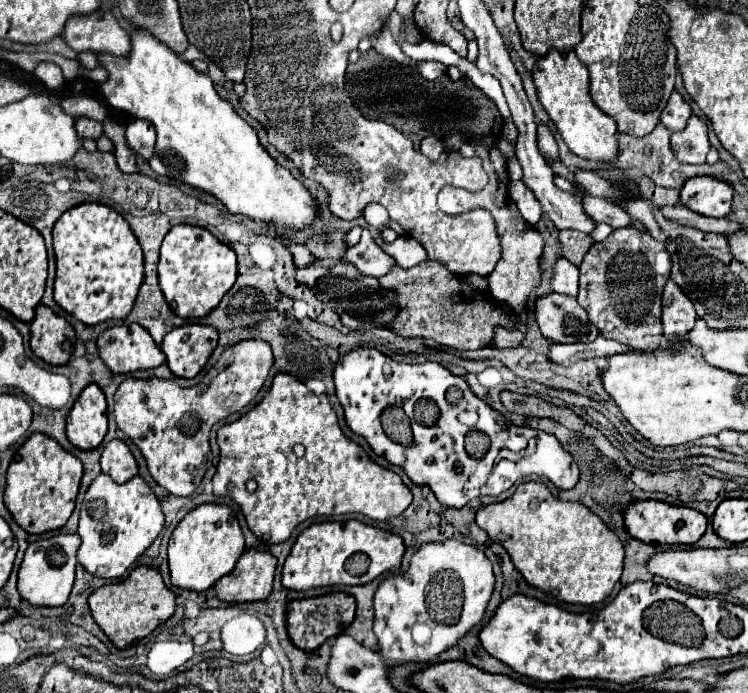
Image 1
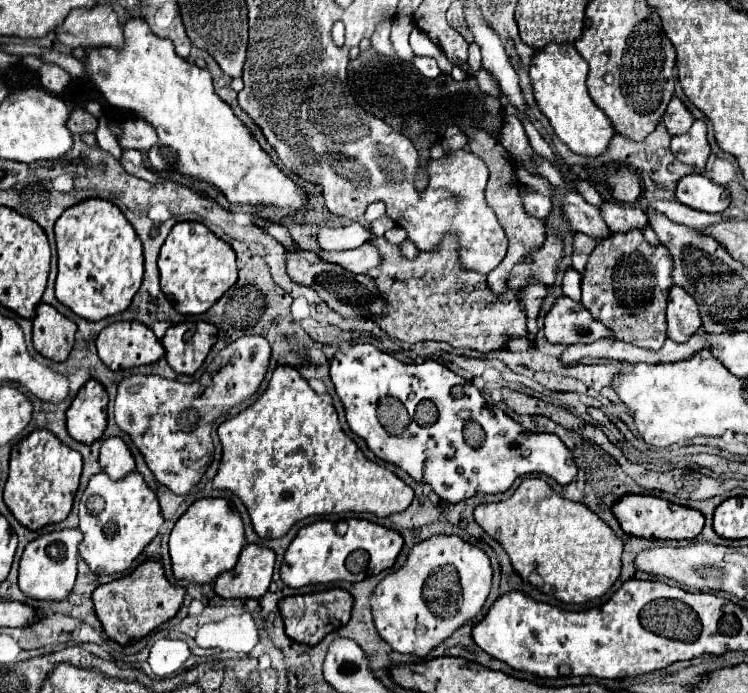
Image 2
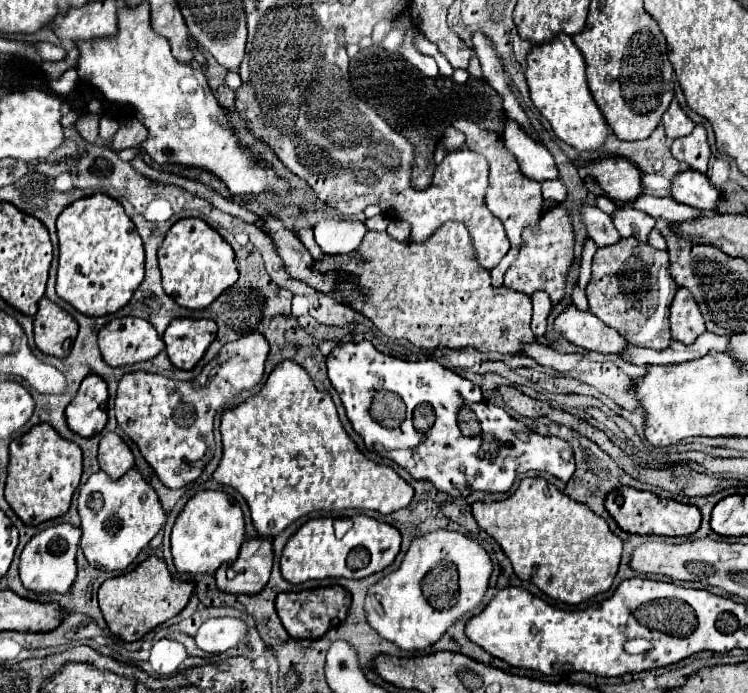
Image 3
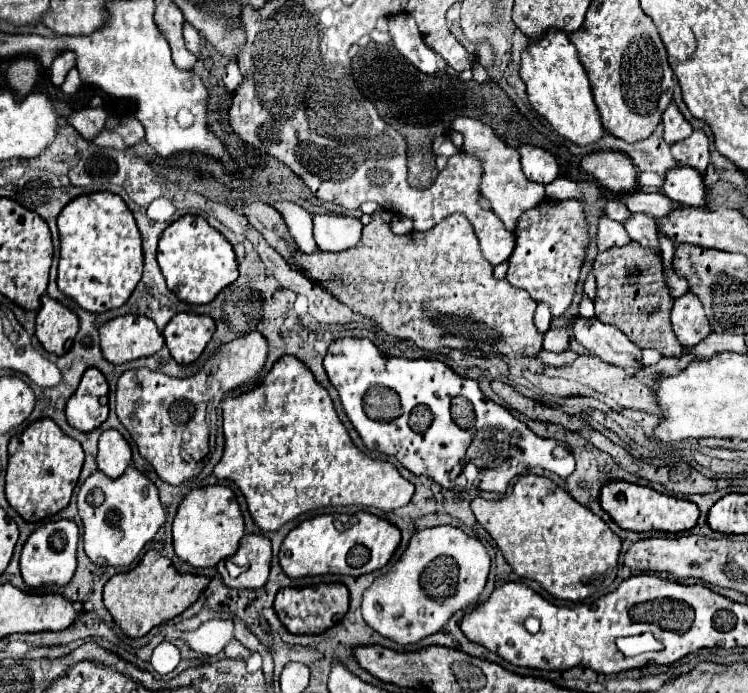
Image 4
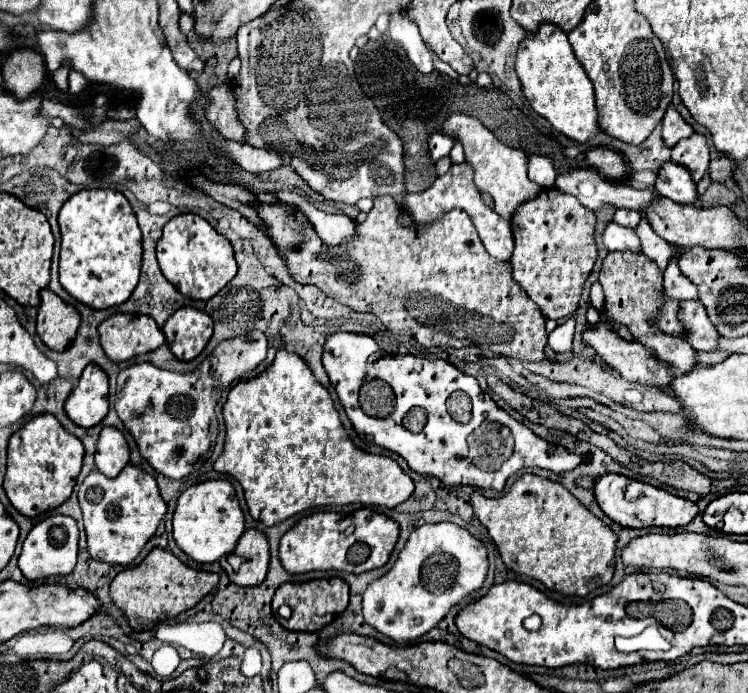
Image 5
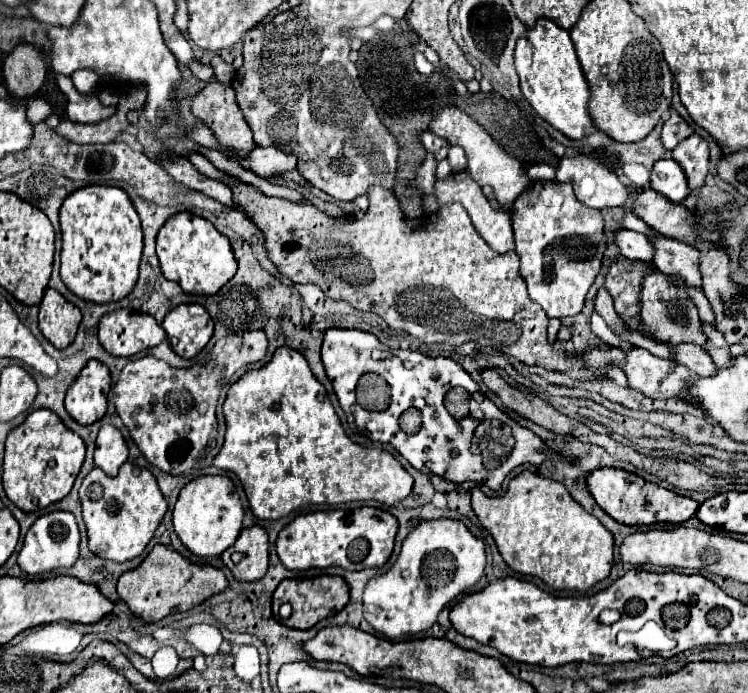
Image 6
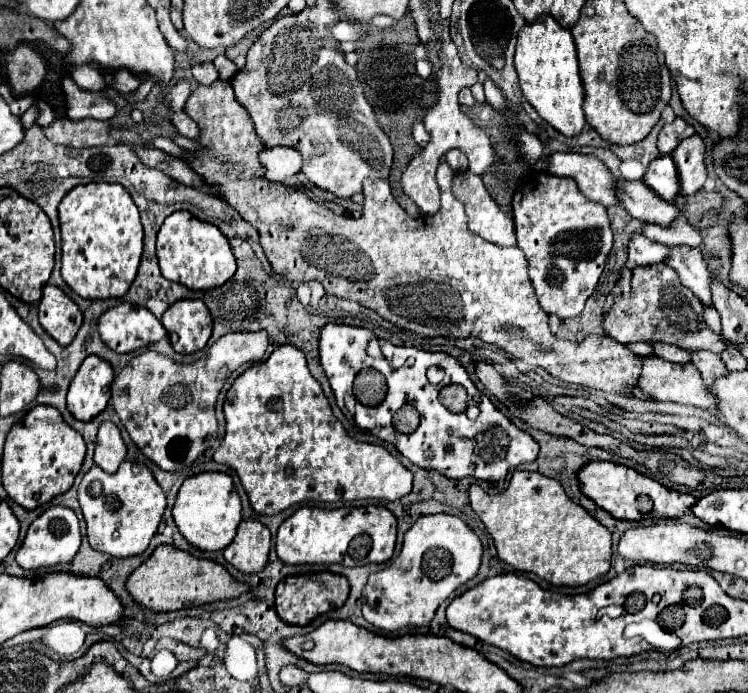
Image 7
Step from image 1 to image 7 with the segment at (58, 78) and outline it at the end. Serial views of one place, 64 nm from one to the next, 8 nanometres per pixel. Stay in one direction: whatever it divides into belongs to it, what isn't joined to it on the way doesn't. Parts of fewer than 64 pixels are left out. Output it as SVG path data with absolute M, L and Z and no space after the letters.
M84 64L84 68L76 68L76 70L72 72L72 80L74 80L80 88L90 90L90 92L98 92L98 90L106 88L102 72L100 72L98 68L94 68L94 66L88 66L88 64Z

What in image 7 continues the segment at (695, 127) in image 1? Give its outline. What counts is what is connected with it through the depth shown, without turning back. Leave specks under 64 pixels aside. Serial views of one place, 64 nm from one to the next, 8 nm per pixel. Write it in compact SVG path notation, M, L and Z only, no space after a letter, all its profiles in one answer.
M698 134L680 142L680 146L672 152L676 162L676 170L680 176L680 196L692 196L698 192L706 180L706 166L704 166L704 142Z

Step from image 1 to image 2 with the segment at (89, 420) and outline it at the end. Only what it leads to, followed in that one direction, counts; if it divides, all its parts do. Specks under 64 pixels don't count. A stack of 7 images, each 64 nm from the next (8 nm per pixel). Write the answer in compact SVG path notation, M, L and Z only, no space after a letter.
M90 378L80 388L78 396L72 400L66 412L70 436L82 444L96 442L106 430L106 404L108 394L104 386L98 380Z

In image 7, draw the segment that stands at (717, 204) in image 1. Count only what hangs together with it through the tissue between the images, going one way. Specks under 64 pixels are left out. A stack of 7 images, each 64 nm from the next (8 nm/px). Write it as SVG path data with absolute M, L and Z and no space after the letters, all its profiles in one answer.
M660 156L656 160L652 160L652 164L648 166L644 178L642 178L648 188L652 188L662 200L666 202L674 202L680 190L680 182L678 182L678 172L674 166L674 160L670 156Z

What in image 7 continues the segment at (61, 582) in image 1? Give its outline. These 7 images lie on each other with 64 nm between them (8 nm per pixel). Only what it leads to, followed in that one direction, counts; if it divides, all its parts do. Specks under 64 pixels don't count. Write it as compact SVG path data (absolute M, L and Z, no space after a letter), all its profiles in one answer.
M50 506L30 524L24 542L16 552L16 562L26 570L64 564L76 556L78 548L80 548L80 526L76 514L66 506Z

